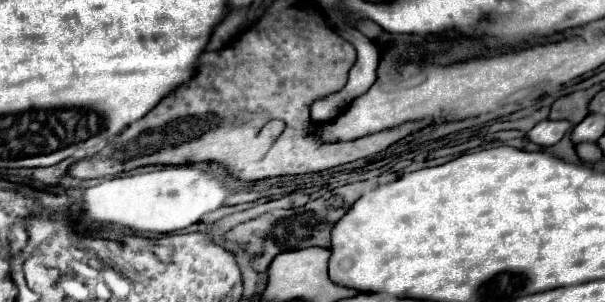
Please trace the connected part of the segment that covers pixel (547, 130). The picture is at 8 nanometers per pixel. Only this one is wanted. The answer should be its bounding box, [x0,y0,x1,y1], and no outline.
[528,120,572,148]

